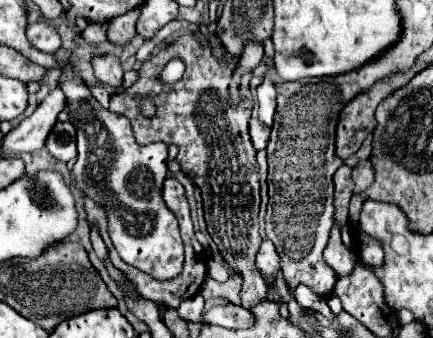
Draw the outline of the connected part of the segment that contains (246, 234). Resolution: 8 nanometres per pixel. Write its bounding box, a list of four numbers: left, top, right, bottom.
[109,33,267,309]

